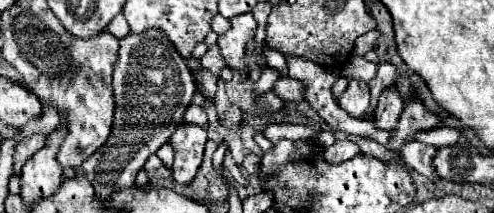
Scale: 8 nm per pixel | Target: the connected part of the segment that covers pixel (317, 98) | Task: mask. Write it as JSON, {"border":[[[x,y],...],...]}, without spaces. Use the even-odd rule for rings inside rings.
{"border":[[[292,56],[286,60],[288,62],[288,74],[294,80],[300,80],[304,84],[304,100],[318,112],[318,116],[332,128],[338,132],[346,132],[346,134],[356,134],[356,136],[374,136],[374,140],[378,140],[380,144],[386,144],[390,140],[390,132],[382,132],[374,126],[374,120],[360,120],[360,118],[352,118],[350,114],[346,114],[334,100],[332,96],[332,84],[340,78],[340,72],[336,70],[326,70],[324,66],[318,66],[316,62]]]}

